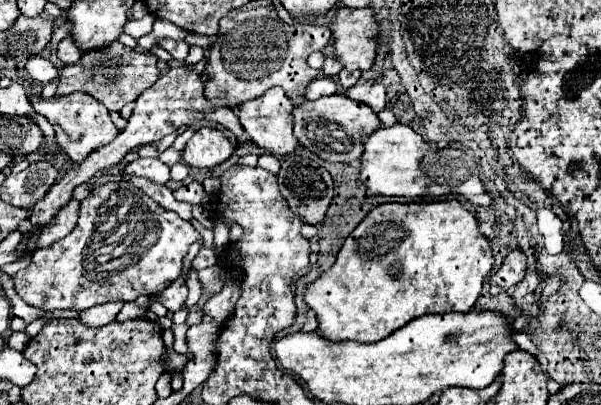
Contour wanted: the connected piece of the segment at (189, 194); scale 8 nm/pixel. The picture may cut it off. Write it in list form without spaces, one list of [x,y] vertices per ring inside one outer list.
[[[192,181],[190,185],[186,185],[186,187],[182,187],[182,189],[178,189],[178,191],[174,193],[176,199],[188,201],[190,205],[202,205],[204,195],[206,195],[206,191],[204,191],[202,183],[198,183],[198,181]]]

